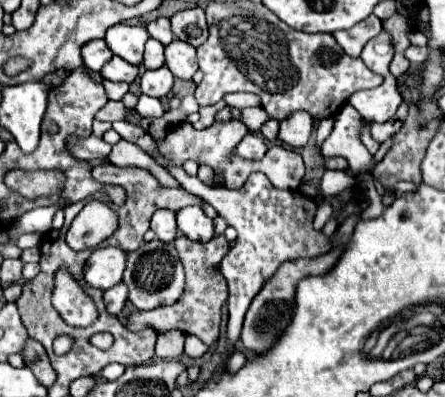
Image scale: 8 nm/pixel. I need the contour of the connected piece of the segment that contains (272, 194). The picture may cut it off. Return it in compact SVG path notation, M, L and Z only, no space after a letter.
M126 121L112 123L114 131L120 133L122 139L138 145L146 155L150 155L158 165L162 165L188 193L202 197L206 203L210 203L236 231L238 237L228 251L228 255L220 263L220 271L228 283L228 339L230 343L236 343L242 329L242 319L246 309L250 307L254 295L260 291L260 287L274 275L274 271L284 263L300 257L318 257L332 249L332 239L314 231L312 219L316 215L318 203L314 199L308 199L306 195L298 191L288 189L276 189L264 173L252 173L248 181L240 189L226 189L226 187L208 187L198 177L190 177L182 167L170 165L168 159L162 159L158 155L158 147L154 147L154 139L142 131L140 127L134 127Z

